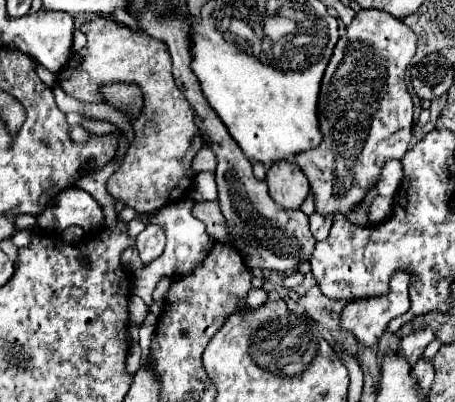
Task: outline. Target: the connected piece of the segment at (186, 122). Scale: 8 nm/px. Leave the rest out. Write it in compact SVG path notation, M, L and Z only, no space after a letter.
M95 17L85 23L81 31L87 35L87 45L81 49L81 55L73 55L71 65L67 63L65 71L59 73L63 91L81 103L93 103L93 97L103 97L103 85L135 83L143 91L145 103L133 123L133 141L123 165L109 177L107 191L135 211L155 211L183 197L187 199L197 175L191 171L193 157L189 159L189 153L197 151L203 143L195 143L199 137L195 113L175 85L167 45L145 31L135 31L109 17Z

